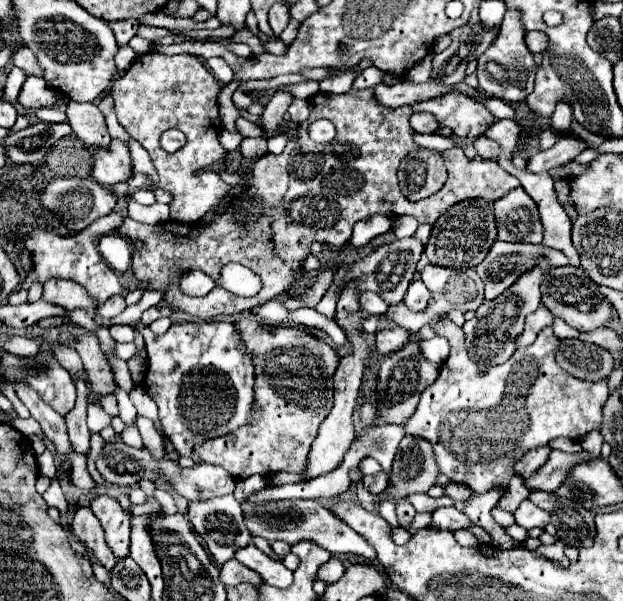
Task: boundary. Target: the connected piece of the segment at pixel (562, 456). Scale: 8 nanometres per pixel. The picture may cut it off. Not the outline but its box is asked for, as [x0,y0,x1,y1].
[524,451,596,491]

